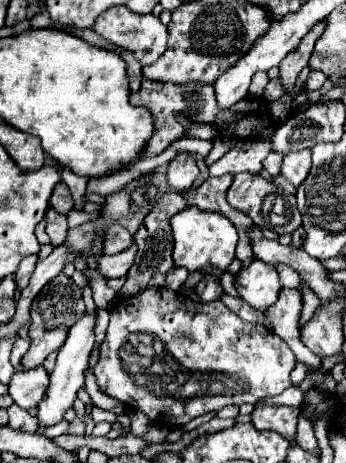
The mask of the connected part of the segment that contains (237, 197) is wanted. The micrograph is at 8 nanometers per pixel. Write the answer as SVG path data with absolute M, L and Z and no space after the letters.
M237 174L231 188L227 190L227 202L235 210L251 216L251 220L259 228L271 228L269 224L265 224L261 206L263 206L265 196L275 194L275 192L277 192L277 188L273 186L273 182L265 180L261 174Z

